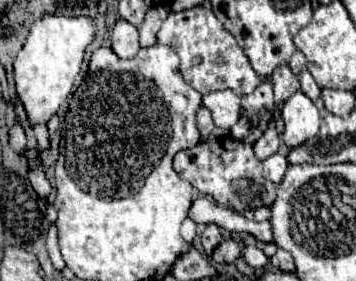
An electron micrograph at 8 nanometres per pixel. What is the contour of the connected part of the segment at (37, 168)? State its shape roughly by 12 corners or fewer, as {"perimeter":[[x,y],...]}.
{"perimeter":[[29,151],[29,181],[41,199],[47,199],[51,185],[35,159],[37,151]]}

